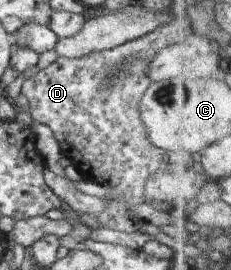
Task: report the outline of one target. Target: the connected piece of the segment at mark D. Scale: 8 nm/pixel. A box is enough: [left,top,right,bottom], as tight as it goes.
[22,18,191,233]

